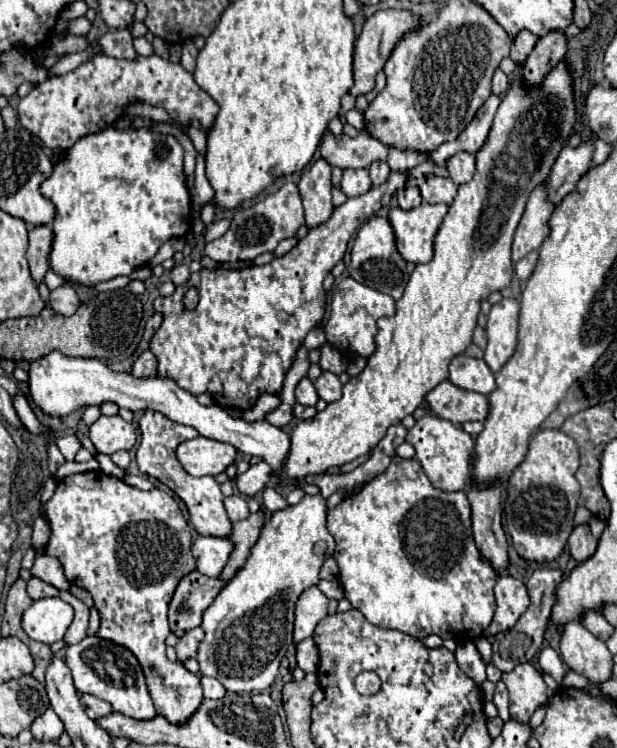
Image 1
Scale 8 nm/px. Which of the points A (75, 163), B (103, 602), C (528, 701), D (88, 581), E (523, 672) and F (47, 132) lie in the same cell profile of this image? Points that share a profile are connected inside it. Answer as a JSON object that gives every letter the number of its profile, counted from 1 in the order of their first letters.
{"A":1,"B":2,"C":3,"D":2,"E":3,"F":4}

